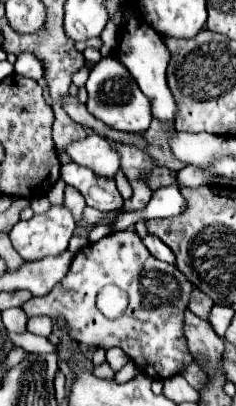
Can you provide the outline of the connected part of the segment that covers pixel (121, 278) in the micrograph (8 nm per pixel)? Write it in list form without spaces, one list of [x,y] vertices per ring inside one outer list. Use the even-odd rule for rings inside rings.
[[[116,231],[82,247],[74,255],[66,277],[48,295],[26,301],[22,309],[28,317],[64,317],[70,329],[70,339],[102,349],[120,347],[138,365],[140,373],[150,379],[166,379],[192,363],[190,353],[186,353],[188,345],[182,333],[184,309],[188,305],[190,291],[192,285],[178,267],[152,257],[136,231]],[[110,283],[124,289],[130,299],[124,315],[114,321],[104,317],[96,307],[98,291]]]

